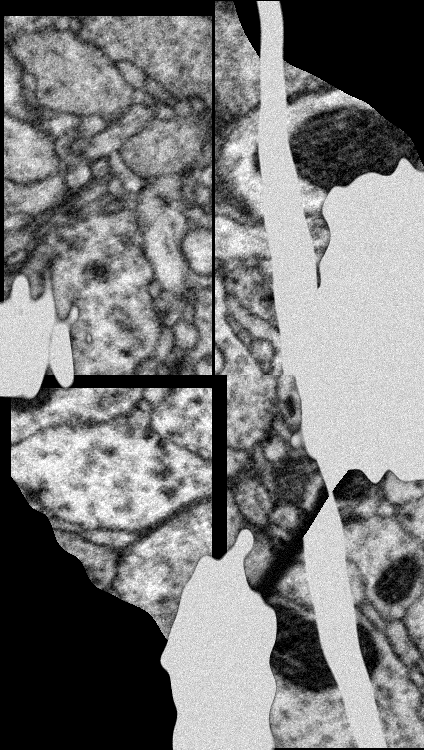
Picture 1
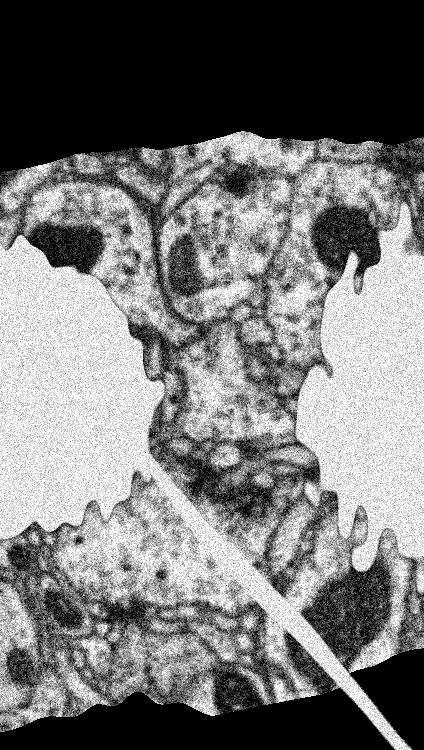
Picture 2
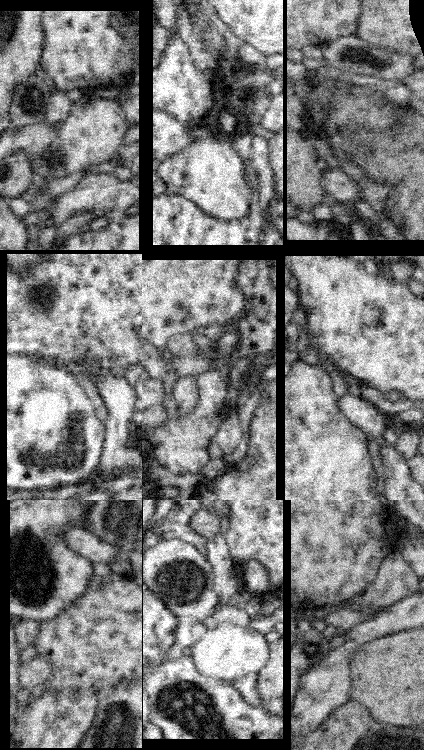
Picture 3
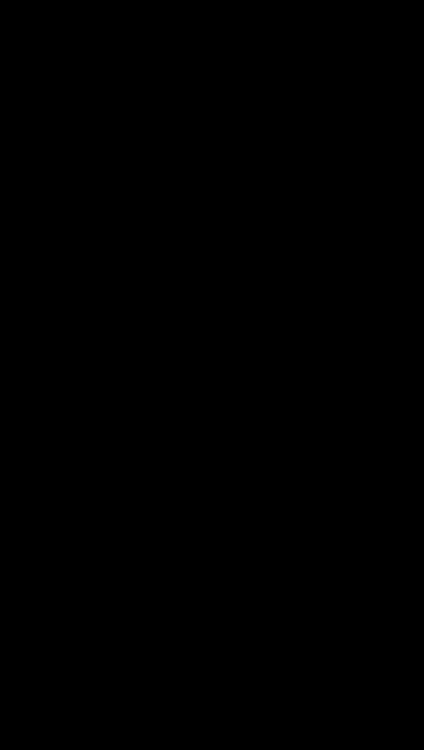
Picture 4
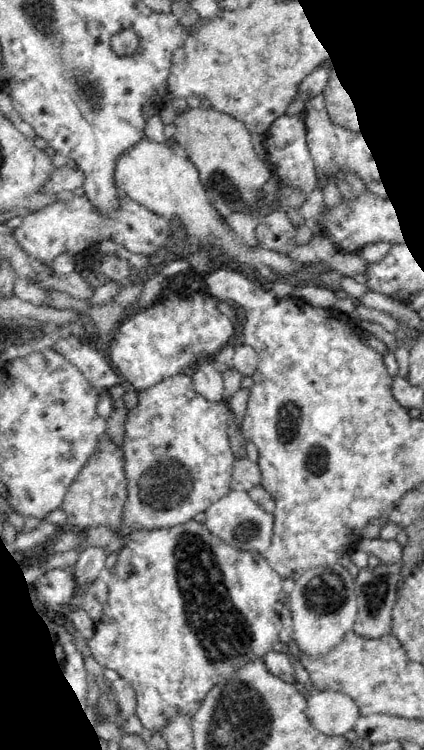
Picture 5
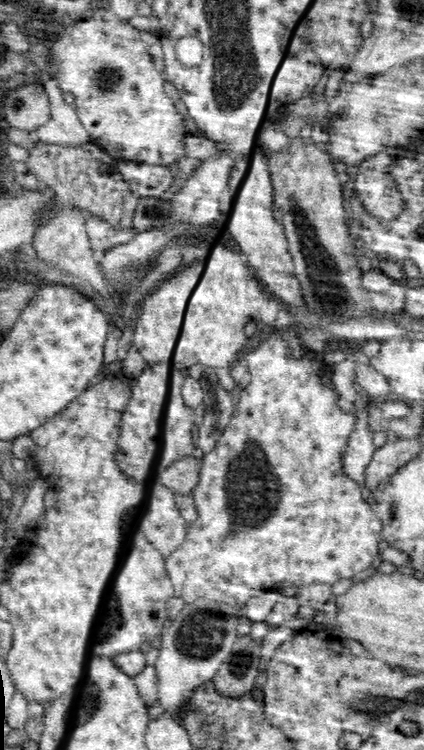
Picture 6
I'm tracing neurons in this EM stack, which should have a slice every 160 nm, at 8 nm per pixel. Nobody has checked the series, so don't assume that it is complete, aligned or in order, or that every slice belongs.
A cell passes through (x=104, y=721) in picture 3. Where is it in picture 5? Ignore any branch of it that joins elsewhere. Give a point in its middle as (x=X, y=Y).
(x=257, y=746)

